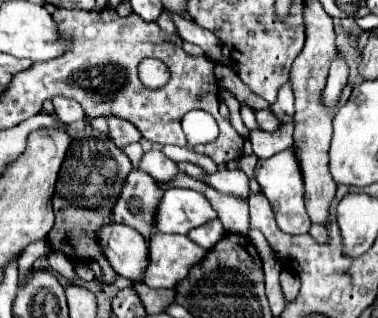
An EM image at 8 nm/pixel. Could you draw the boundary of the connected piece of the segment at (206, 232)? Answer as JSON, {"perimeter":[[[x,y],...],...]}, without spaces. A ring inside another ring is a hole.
{"perimeter":[[[212,219],[212,221],[208,221],[208,223],[204,223],[204,225],[196,227],[196,229],[192,229],[192,231],[188,233],[188,237],[190,237],[196,245],[208,249],[208,247],[212,247],[212,243],[218,243],[218,241],[220,241],[220,235],[224,235],[224,233],[226,233],[226,231],[224,231],[220,219]]]}

